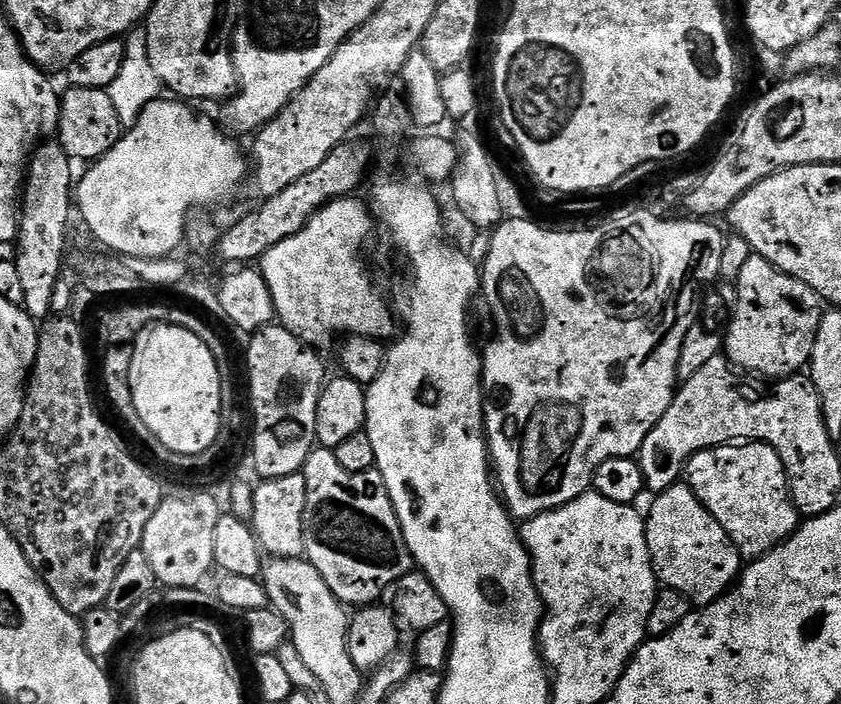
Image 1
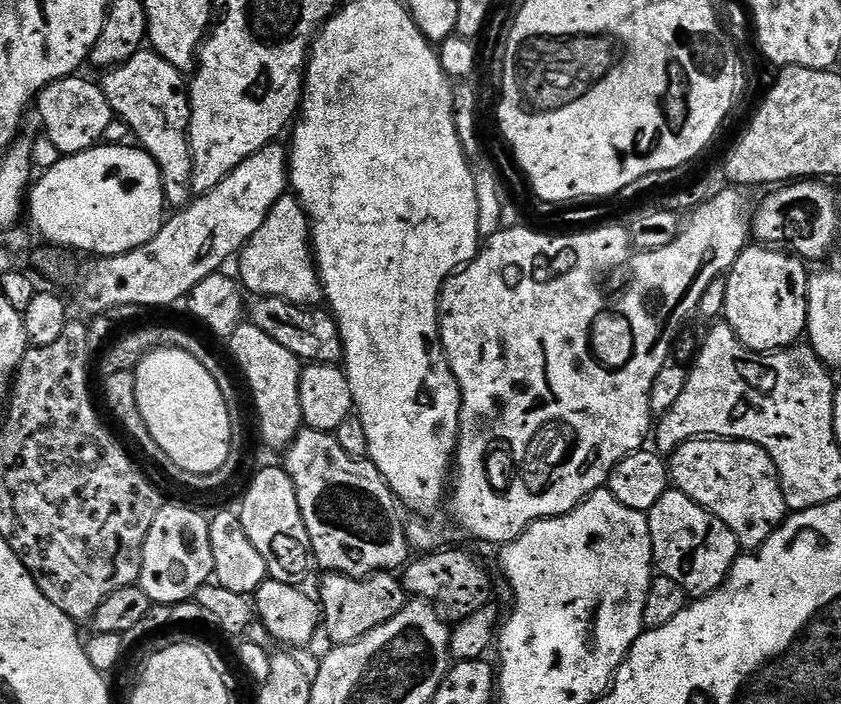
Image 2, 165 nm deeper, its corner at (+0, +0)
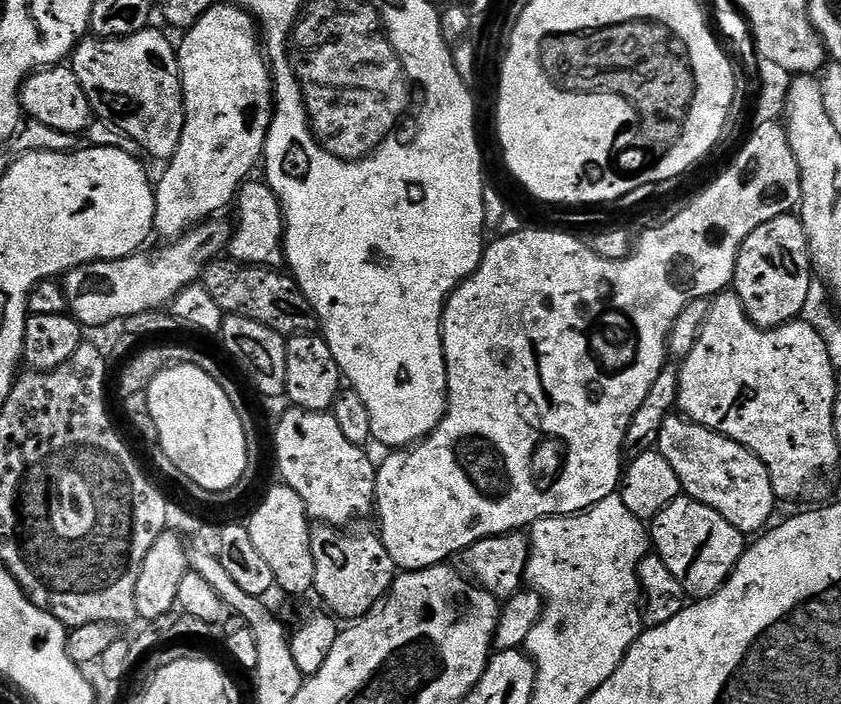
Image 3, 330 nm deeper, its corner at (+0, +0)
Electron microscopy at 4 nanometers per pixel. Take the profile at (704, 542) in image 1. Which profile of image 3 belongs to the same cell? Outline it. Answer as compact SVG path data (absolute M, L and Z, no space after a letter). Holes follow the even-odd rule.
M680 495L650 521L650 544L655 555L666 562L666 570L678 578L685 597L705 600L724 587L746 547L745 533L740 532L718 510L689 496Z

